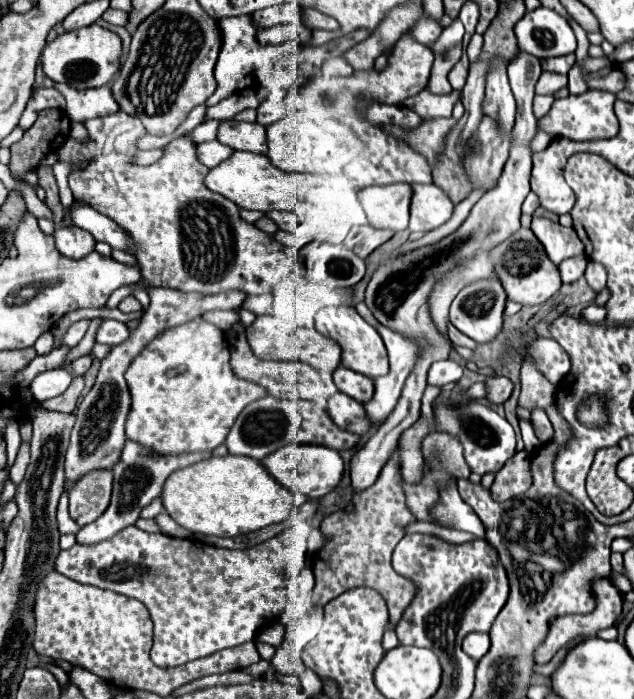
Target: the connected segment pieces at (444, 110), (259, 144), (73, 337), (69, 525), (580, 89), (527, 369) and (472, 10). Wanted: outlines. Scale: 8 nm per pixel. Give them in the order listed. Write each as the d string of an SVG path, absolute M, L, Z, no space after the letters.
M422 90L420 94L416 94L414 98L404 100L404 104L414 110L420 118L426 120L436 120L436 118L450 118L452 116L452 108L460 98L450 98L450 94L442 94L436 96L428 90Z
M226 120L218 126L218 142L230 146L232 150L246 150L254 154L266 154L266 128L256 122L236 122Z
M80 320L80 322L76 322L76 324L72 324L68 330L66 330L66 334L62 336L62 344L60 346L68 346L68 348L74 348L80 340L82 340L82 336L86 334L86 328L88 328L88 320Z
M66 482L64 494L62 494L60 504L58 504L58 528L60 528L62 534L76 534L80 530L80 526L68 514L68 488L70 488L70 484Z
M578 64L572 66L572 70L568 72L568 92L570 94L584 94L588 90L588 86L584 82L584 74L586 72L582 72Z
M528 360L522 366L520 384L522 384L520 398L518 398L520 408L526 408L530 412L534 408L546 410L546 406L554 402L554 386L544 376L540 376L540 372L536 372L536 368L532 368L532 360Z
M462 6L460 10L460 20L464 22L466 26L466 36L464 36L464 48L468 46L472 34L474 34L474 28L476 28L476 22L478 22L478 8L476 6Z

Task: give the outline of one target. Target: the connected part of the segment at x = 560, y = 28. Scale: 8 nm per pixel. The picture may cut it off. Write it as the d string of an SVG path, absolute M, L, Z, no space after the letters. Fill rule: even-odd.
M550 8L526 12L514 26L518 48L536 58L564 56L576 50L576 36L566 18Z

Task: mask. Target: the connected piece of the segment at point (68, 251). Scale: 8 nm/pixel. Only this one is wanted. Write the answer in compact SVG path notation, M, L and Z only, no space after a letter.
M60 226L54 230L54 238L56 238L56 248L60 250L60 254L68 256L68 258L84 258L88 252L94 250L94 236L82 228L76 226Z

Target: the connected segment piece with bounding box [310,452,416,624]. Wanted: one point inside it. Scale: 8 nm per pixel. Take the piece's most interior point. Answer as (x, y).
(360, 545)

